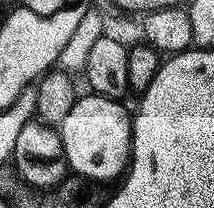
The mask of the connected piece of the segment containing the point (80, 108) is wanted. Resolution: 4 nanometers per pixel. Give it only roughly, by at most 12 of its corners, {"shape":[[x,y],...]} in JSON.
{"shape":[[79,96],[60,126],[71,174],[117,182],[132,156],[121,100]]}

